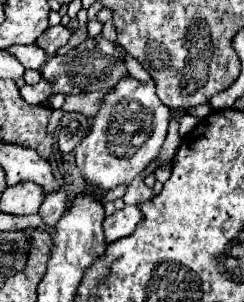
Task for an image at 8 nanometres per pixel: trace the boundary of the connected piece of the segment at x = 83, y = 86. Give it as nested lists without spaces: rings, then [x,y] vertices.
[[[98,36],[98,38],[86,38],[80,46],[72,48],[64,56],[50,56],[48,62],[42,68],[42,76],[50,82],[54,82],[54,94],[76,94],[76,92],[88,92],[88,90],[102,90],[112,88],[120,80],[128,78],[128,68],[124,64],[124,52],[116,48],[114,42]]]

